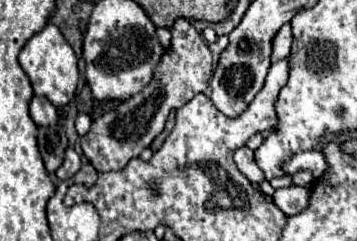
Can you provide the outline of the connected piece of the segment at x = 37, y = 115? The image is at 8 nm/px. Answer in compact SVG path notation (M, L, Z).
M33 97L31 105L29 105L29 113L31 113L31 119L43 127L49 127L59 121L55 105L45 97Z

